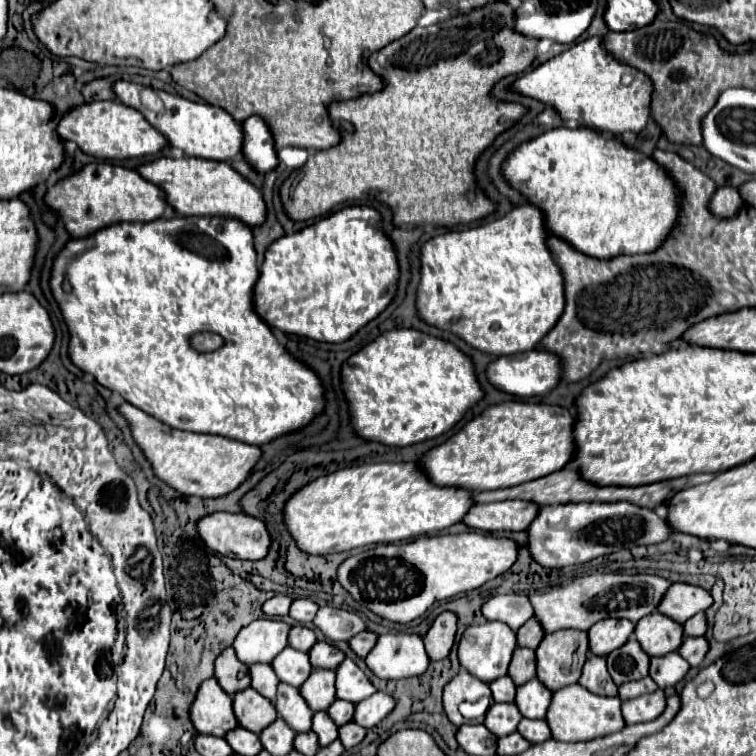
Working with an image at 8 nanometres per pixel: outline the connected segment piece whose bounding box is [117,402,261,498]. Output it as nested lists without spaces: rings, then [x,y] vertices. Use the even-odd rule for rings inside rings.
[[[119,402],[117,410],[129,422],[131,436],[151,464],[153,474],[185,496],[217,498],[235,490],[249,476],[261,456],[259,446],[247,446],[245,442],[237,442],[225,436],[195,434],[169,428],[153,416],[131,406],[129,402]]]

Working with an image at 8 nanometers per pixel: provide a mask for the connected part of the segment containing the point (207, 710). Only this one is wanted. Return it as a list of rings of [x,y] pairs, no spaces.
[[[209,678],[199,686],[189,718],[199,734],[225,736],[229,730],[237,728],[231,696],[223,692],[215,678]]]

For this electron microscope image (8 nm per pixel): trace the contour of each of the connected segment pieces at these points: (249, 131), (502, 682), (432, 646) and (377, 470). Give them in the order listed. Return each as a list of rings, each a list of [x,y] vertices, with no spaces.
[[[259,116],[243,122],[243,156],[259,174],[267,174],[279,164],[273,136]]]
[[[503,676],[499,680],[493,680],[489,684],[493,700],[495,702],[513,702],[515,700],[515,684],[509,676]]]
[[[443,612],[435,618],[433,626],[423,638],[431,662],[443,660],[449,654],[455,640],[455,632],[457,632],[457,616],[453,612]]]
[[[381,462],[341,468],[297,488],[283,506],[283,522],[301,552],[325,556],[443,530],[463,520],[471,506],[469,490],[431,484],[415,462]]]

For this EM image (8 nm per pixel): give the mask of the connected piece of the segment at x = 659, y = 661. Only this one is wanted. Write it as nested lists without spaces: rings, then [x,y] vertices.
[[[671,652],[659,658],[651,658],[649,676],[655,680],[659,688],[669,688],[675,686],[679,680],[683,680],[687,670],[689,670],[687,660],[683,660],[677,652]]]

